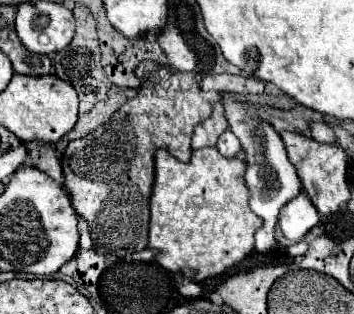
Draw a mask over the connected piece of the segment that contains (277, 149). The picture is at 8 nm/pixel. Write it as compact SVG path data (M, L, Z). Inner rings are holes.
M233 93L221 95L221 103L225 107L225 117L227 117L229 129L237 135L237 139L241 141L241 149L245 151L245 163L247 163L245 185L249 189L249 209L257 217L263 219L263 227L255 233L255 249L259 253L267 253L267 251L275 249L273 229L277 225L279 211L291 199L295 199L297 195L301 195L303 185L301 185L301 179L299 179L295 167L289 163L283 139L273 129L273 125L267 123L261 117L259 107L255 107L255 105L251 107L251 103L247 103L245 99L239 99Z

